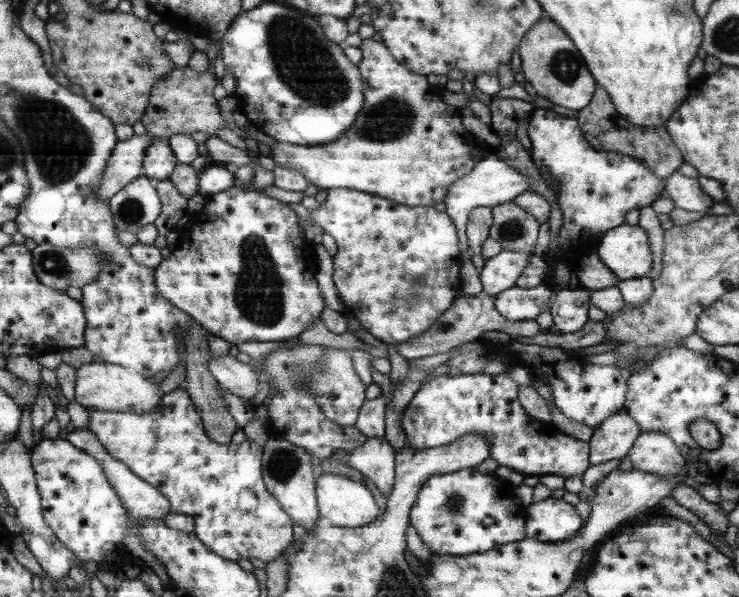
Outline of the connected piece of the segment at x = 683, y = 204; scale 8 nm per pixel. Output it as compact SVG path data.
M676 170L667 176L664 183L664 193L674 200L676 208L682 208L688 212L704 212L712 206L712 198L702 192L697 178L684 176Z

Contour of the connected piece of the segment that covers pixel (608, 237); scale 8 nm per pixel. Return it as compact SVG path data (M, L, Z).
M624 223L606 231L596 244L600 260L619 280L641 279L652 270L652 248L640 225Z

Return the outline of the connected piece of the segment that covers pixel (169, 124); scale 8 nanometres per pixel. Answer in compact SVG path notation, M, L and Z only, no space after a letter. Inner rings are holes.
M174 67L158 82L152 85L148 106L142 115L141 122L152 137L169 139L175 134L190 135L192 132L208 132L210 136L216 134L218 129L228 127L220 115L218 100L214 97L214 88L219 80L210 68L204 72L194 71L191 67Z

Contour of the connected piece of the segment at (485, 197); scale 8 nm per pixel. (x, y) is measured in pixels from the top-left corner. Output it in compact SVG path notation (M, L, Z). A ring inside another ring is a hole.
M496 153L490 154L480 159L474 165L473 171L470 171L466 176L457 178L457 181L450 183L445 190L446 212L452 217L457 224L457 231L461 239L462 256L468 248L467 240L467 223L469 222L469 215L474 211L474 208L488 207L493 208L510 202L517 198L518 195L529 191L529 180L516 172L514 168L508 166L506 162L498 159Z

